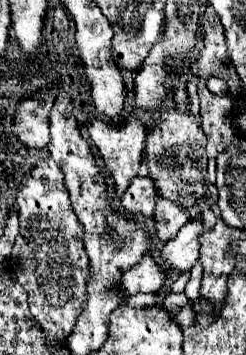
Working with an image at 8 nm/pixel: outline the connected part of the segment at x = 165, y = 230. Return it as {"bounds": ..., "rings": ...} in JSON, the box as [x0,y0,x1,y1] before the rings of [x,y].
{"bounds":[154,198,190,242],"rings":[[[158,198],[156,200],[156,208],[154,208],[154,228],[156,228],[156,236],[162,242],[168,242],[170,238],[174,238],[178,234],[178,230],[188,220],[190,220],[188,212],[180,210],[170,200],[164,200],[164,198]]]}

